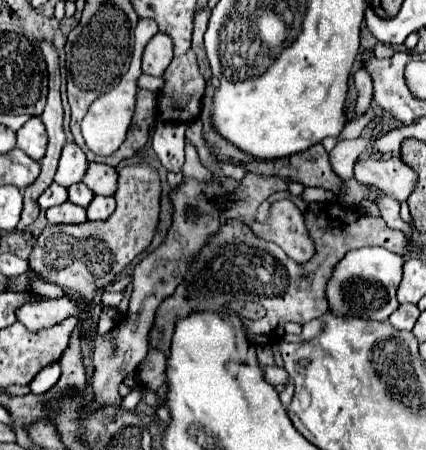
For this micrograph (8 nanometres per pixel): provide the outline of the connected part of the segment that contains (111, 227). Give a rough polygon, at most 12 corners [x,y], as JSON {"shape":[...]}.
{"shape":[[122,168],[108,220],[46,226],[30,270],[94,298],[152,242],[158,172]]}

